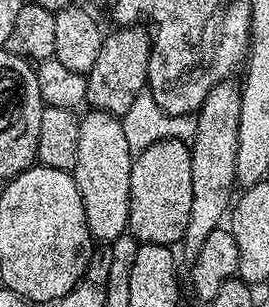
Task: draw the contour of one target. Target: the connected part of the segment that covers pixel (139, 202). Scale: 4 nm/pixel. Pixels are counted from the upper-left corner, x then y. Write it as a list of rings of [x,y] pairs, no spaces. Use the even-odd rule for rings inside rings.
[[[161,144],[139,152],[130,167],[129,232],[147,245],[177,246],[188,227],[190,214],[190,158],[162,153]]]

